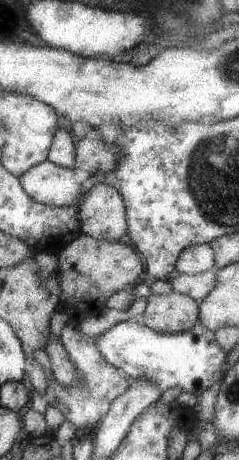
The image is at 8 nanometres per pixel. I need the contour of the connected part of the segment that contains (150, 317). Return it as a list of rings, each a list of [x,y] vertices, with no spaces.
[[[175,292],[151,295],[137,320],[147,328],[166,335],[188,331],[197,322],[197,301]]]

